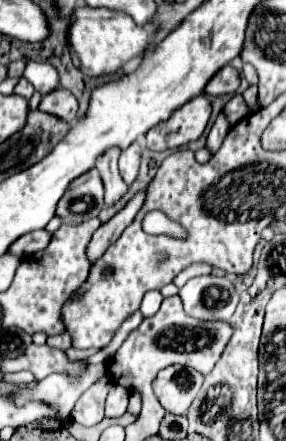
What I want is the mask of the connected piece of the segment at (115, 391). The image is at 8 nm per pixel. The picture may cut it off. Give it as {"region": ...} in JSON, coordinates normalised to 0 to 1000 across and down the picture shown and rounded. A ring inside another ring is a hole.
{"region":[[[392,875],[371,902],[371,948],[413,948],[448,925],[448,898],[455,889],[427,875]]]}

